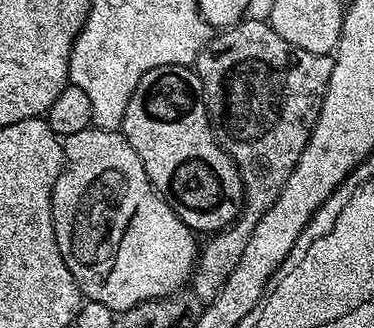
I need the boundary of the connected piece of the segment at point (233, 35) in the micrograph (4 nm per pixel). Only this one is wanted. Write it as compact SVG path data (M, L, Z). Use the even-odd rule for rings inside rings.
M241 19L232 27L210 36L203 51L199 51L195 72L201 84L201 98L209 116L209 125L213 128L213 137L220 143L221 150L237 164L245 192L245 201L237 220L212 234L206 240L209 242L200 246L193 266L191 291L202 303L214 301L223 283L231 279L231 271L235 271L239 258L243 256L247 239L251 239L251 231L259 227L259 219L271 211L275 199L279 199L279 191L287 187L287 179L291 179L291 171L295 171L295 163L299 163L299 155L303 155L303 147L307 147L307 139L311 139L311 131L319 119L333 63L332 56L303 51L287 43L287 39L275 35L268 20Z

